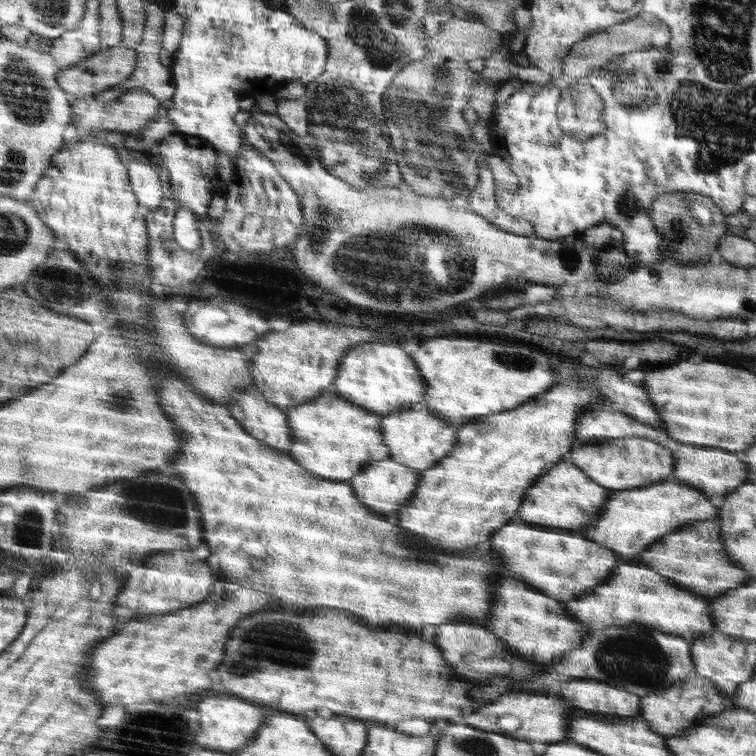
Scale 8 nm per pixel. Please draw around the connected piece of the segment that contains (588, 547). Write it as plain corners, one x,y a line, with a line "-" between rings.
509,522
496,530
489,540
490,549
498,551
506,571
558,602
570,602
582,598
582,594
592,594
592,589
603,585
620,562
616,552
584,539
580,533
531,523

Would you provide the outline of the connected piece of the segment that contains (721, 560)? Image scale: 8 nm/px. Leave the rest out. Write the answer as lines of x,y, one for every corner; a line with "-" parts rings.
716,520
692,521
681,526
680,530
664,535
664,538
655,542
650,549
638,553
633,562
650,567
652,571
666,578
672,578
678,586
690,590
692,594
718,598
720,594
726,594
726,590
735,589
750,580
755,580
747,574
747,571
732,566
732,559
722,548
724,542
720,542
720,538
723,538
722,531

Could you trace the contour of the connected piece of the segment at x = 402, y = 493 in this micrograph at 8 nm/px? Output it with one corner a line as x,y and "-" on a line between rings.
388,458
362,469
351,478
350,485
354,491
354,496
360,503
365,504
366,508
376,515
386,517
390,512
407,505
415,493
416,485
419,485
420,477
422,477
422,471
414,470

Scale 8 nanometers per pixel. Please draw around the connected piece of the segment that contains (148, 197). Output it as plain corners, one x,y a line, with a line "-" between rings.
132,160
128,162
128,174
132,174
132,191
136,190
135,197
140,198
144,212
156,210
165,198
158,173
150,165

